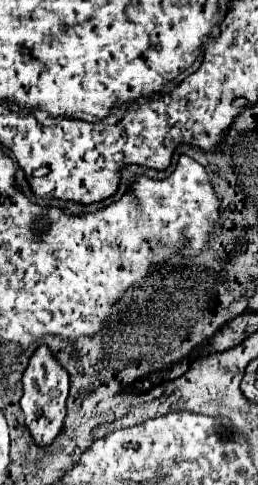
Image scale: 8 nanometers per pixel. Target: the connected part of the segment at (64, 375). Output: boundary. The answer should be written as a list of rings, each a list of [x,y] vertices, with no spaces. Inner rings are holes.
[[[39,345],[23,373],[23,397],[21,397],[25,423],[37,445],[49,445],[59,435],[65,419],[67,391],[69,391],[69,373],[65,371],[65,367],[61,367],[61,363],[57,363],[47,345]]]

